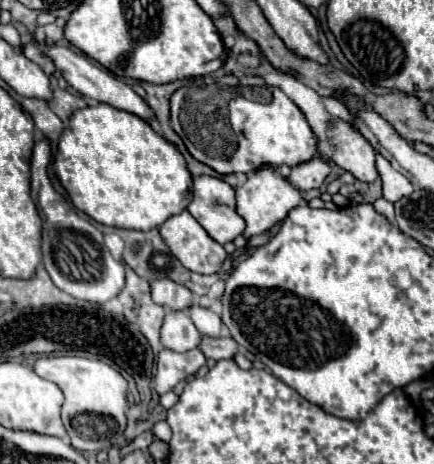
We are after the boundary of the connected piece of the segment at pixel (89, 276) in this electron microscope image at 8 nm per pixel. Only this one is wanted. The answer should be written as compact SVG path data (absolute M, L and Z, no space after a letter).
M41 138L35 148L33 148L33 158L31 158L31 198L39 210L39 216L43 218L43 266L49 272L51 280L55 282L57 288L63 292L71 294L77 300L85 302L107 302L115 298L123 286L125 286L125 268L121 262L117 262L107 246L103 244L103 234L83 216L77 214L77 210L53 188L53 182L49 178L49 164L51 164L51 144L47 138Z

